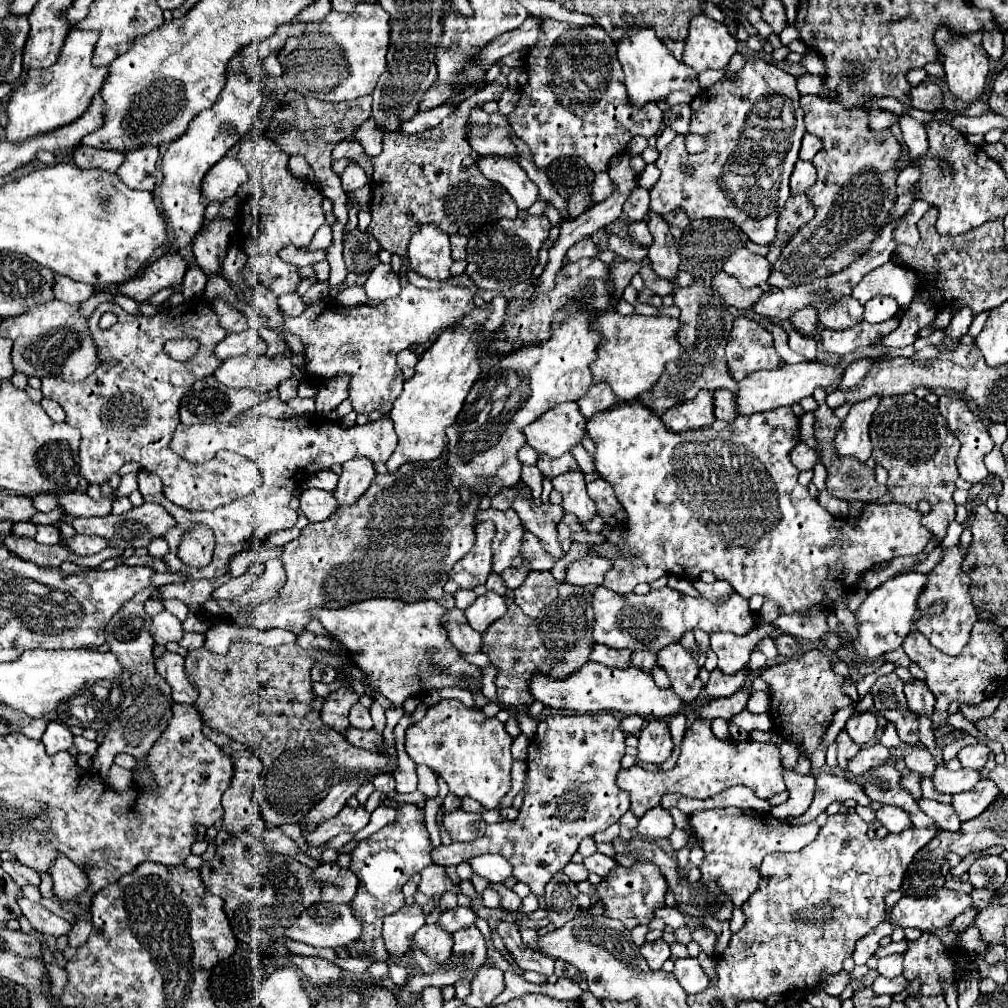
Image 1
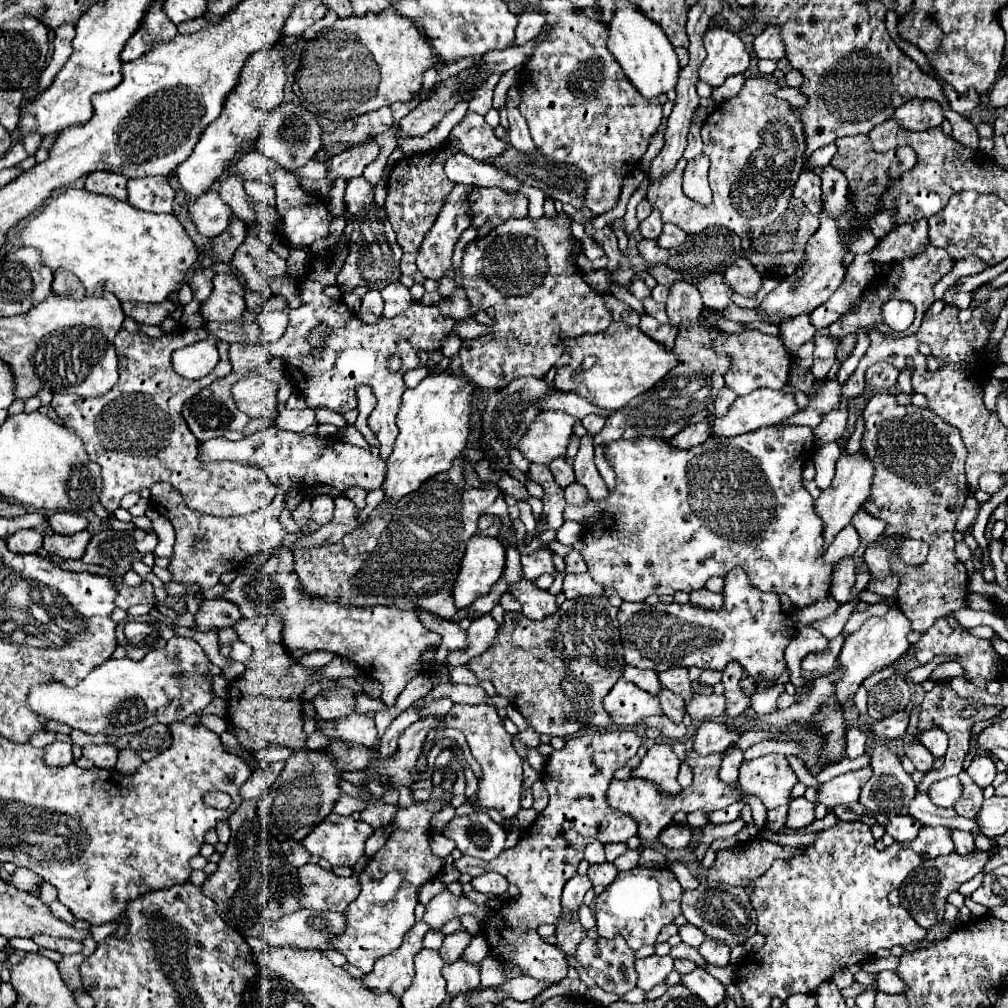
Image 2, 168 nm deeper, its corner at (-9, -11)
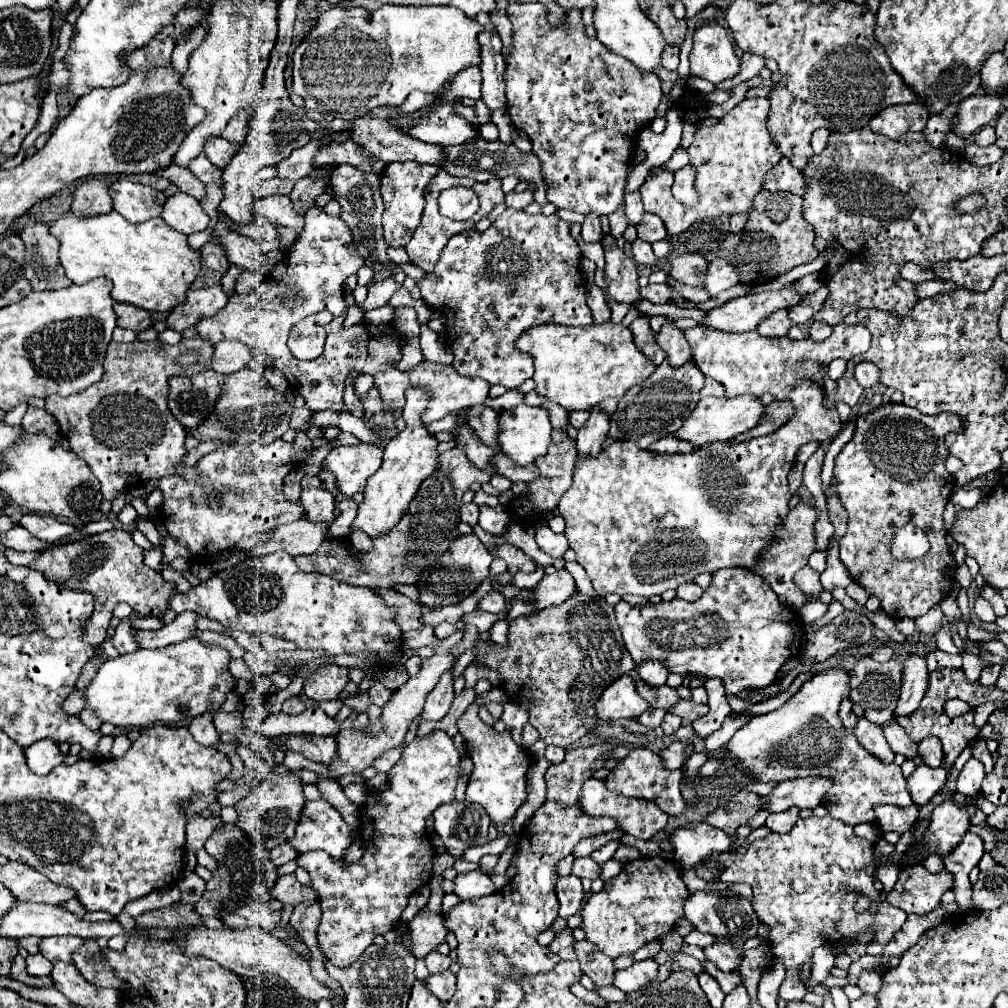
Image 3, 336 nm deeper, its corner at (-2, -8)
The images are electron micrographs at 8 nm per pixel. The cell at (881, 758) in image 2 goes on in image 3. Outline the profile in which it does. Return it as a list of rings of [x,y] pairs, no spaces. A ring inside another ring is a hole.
[[[859,718],[859,722],[857,722],[857,726],[853,728],[853,732],[855,732],[859,744],[861,744],[869,754],[873,754],[875,758],[879,758],[879,760],[885,762],[885,764],[891,764],[891,762],[895,760],[895,754],[893,754],[893,750],[889,748],[889,744],[887,744],[887,740],[885,740],[885,736],[883,736],[883,728],[881,728],[881,726],[869,722],[867,718]]]

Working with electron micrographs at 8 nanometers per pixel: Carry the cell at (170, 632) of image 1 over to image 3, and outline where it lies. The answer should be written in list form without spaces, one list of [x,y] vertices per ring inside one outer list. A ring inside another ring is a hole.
[[[191,638],[157,650],[135,650],[107,660],[83,690],[85,708],[93,710],[101,722],[117,728],[151,726],[157,722],[191,720],[203,712],[217,710],[235,680],[227,670],[231,656],[223,648],[211,648]]]

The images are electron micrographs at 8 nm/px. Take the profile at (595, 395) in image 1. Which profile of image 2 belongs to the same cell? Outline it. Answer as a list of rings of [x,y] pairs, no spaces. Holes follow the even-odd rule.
[[[586,415],[584,419],[582,419],[582,425],[584,425],[584,429],[588,431],[588,433],[598,433],[602,427],[604,427],[604,423],[606,423],[606,419],[604,417],[600,417],[600,415]]]

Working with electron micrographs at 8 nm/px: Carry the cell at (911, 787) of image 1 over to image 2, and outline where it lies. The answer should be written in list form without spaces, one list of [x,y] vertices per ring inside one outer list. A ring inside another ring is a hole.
[[[944,679],[944,683],[936,683],[934,689],[924,695],[924,701],[922,701],[922,705],[920,705],[918,731],[921,733],[929,730],[930,727],[934,727],[934,725],[940,727],[940,729],[948,735],[948,751],[946,751],[946,757],[944,757],[944,765],[942,765],[938,771],[930,771],[930,773],[924,775],[924,781],[918,785],[918,791],[926,793],[928,787],[930,787],[934,781],[946,779],[946,777],[950,777],[950,775],[958,775],[958,773],[962,771],[962,761],[964,761],[964,757],[966,757],[966,753],[968,753],[968,749],[970,749],[970,747],[968,747],[968,743],[970,743],[970,729],[972,729],[972,725],[974,725],[976,721],[986,719],[986,707],[984,707],[984,705],[978,707],[980,713],[978,713],[976,717],[972,717],[972,719],[960,717],[960,709],[964,709],[964,707],[970,705],[970,703],[974,703],[974,701],[966,701],[966,699],[958,697],[958,695],[950,689],[950,679]]]

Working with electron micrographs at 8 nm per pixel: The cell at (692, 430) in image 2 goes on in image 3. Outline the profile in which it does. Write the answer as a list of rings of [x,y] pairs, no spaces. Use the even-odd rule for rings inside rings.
[[[667,434],[665,438],[659,438],[659,442],[653,442],[649,446],[651,452],[667,452],[667,454],[685,454],[685,452],[691,452],[695,446],[687,440],[681,440],[677,438],[675,434]]]

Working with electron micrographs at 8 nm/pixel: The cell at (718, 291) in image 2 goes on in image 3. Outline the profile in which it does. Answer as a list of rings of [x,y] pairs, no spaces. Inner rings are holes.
[[[681,254],[671,262],[671,272],[677,282],[703,290],[703,278],[707,276],[707,260],[701,254]]]

